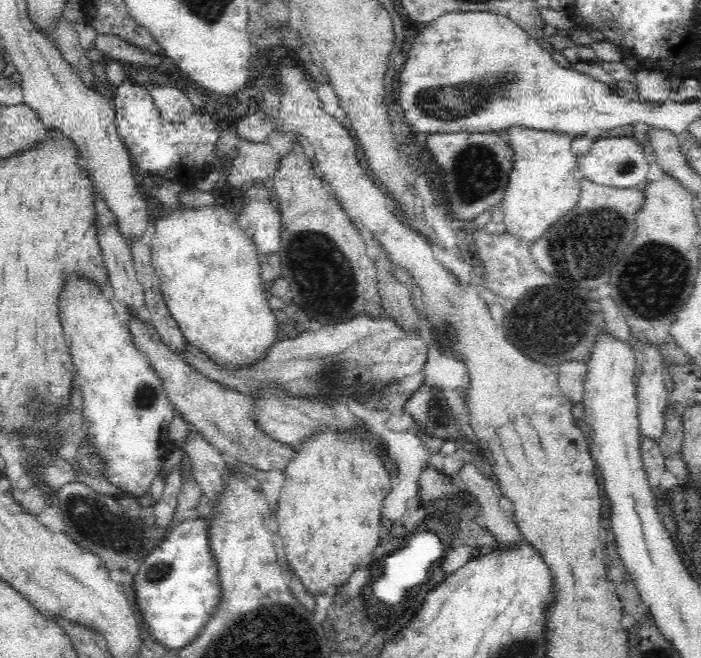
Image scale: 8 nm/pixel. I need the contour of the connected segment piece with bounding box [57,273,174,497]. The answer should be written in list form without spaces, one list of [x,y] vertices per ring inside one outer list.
[[[70,273],[61,284],[57,306],[65,343],[79,377],[85,436],[94,447],[98,447],[98,453],[106,461],[103,479],[124,487],[133,497],[143,496],[151,490],[152,479],[163,463],[165,454],[160,446],[160,436],[168,429],[174,414],[163,382],[148,358],[138,350],[128,326],[120,321],[116,310],[104,297],[102,287],[96,285],[94,279]]]

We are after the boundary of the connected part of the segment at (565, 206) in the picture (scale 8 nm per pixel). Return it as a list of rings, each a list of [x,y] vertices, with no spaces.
[[[512,127],[508,137],[514,165],[501,204],[503,219],[510,235],[532,245],[544,238],[550,226],[578,204],[581,192],[578,159],[571,151],[573,138],[563,134]]]

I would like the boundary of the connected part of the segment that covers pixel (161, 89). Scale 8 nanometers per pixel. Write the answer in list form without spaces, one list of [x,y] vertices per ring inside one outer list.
[[[152,86],[152,89],[148,90],[160,111],[160,119],[184,124],[194,114],[192,102],[180,91],[169,86]]]

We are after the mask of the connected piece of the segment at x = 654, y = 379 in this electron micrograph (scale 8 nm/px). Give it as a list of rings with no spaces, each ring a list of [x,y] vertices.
[[[635,338],[630,343],[636,351],[636,364],[641,370],[636,385],[639,433],[643,438],[659,443],[664,436],[664,410],[670,406],[670,392],[664,385],[666,367],[653,346]]]

